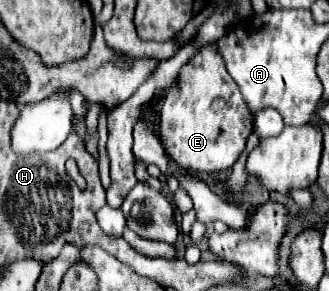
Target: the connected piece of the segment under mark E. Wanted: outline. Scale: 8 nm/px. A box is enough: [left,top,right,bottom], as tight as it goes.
[159,43,253,173]

